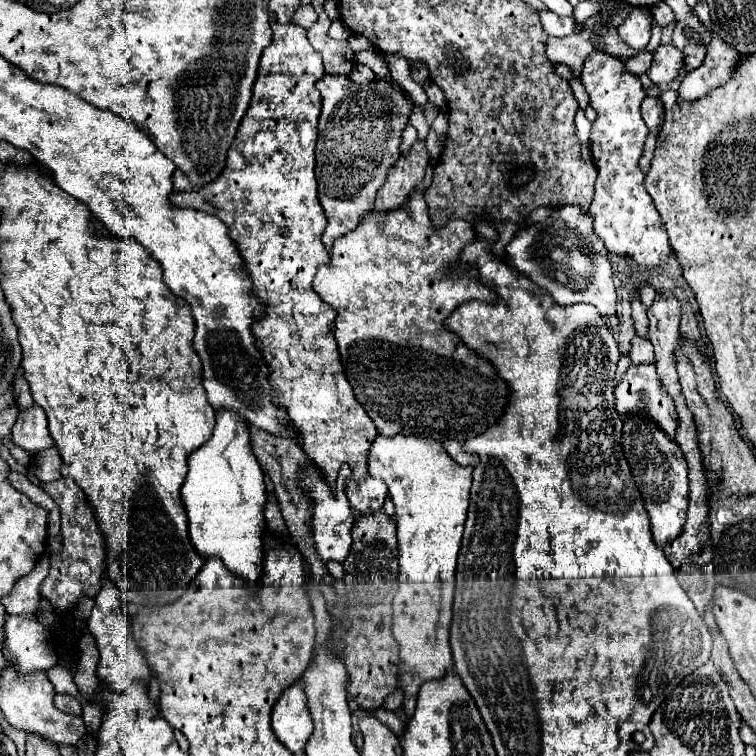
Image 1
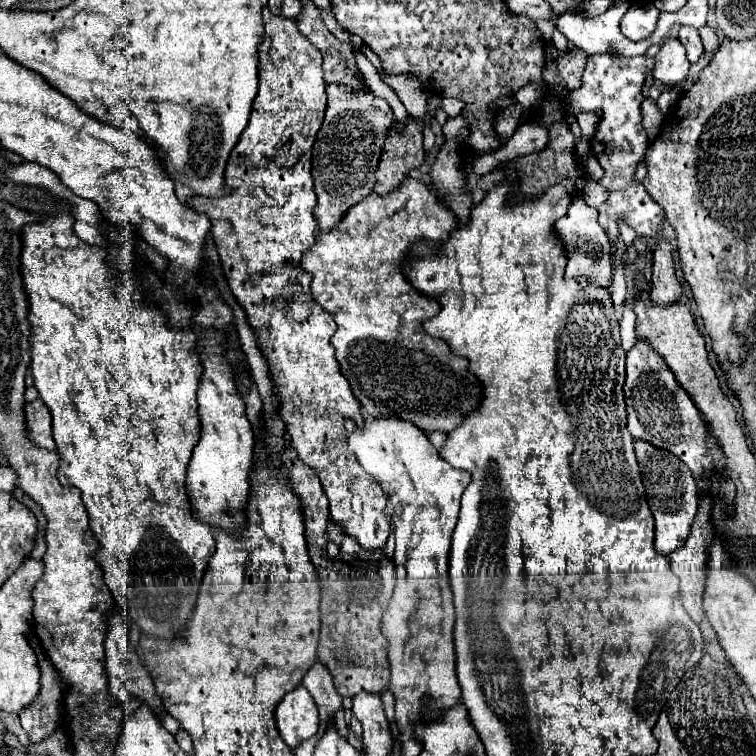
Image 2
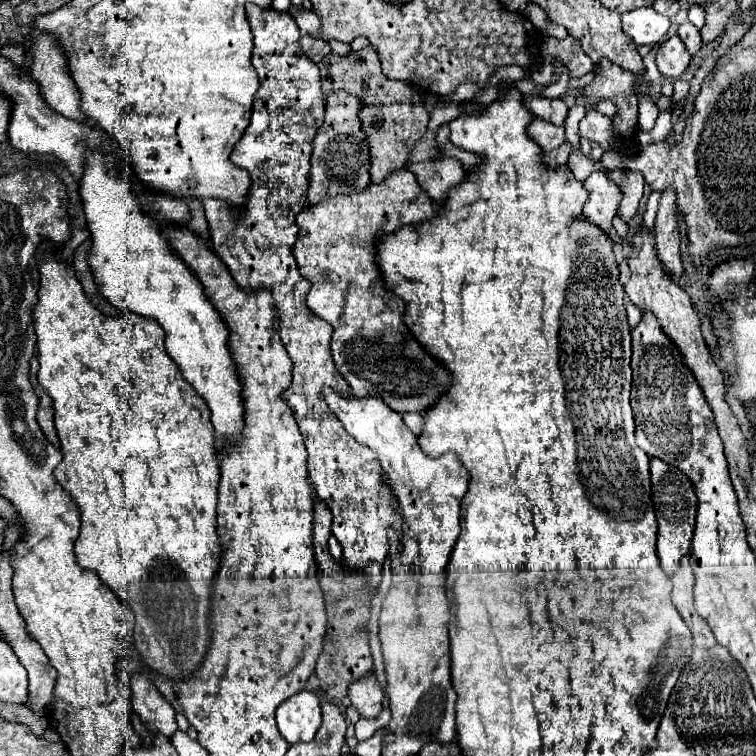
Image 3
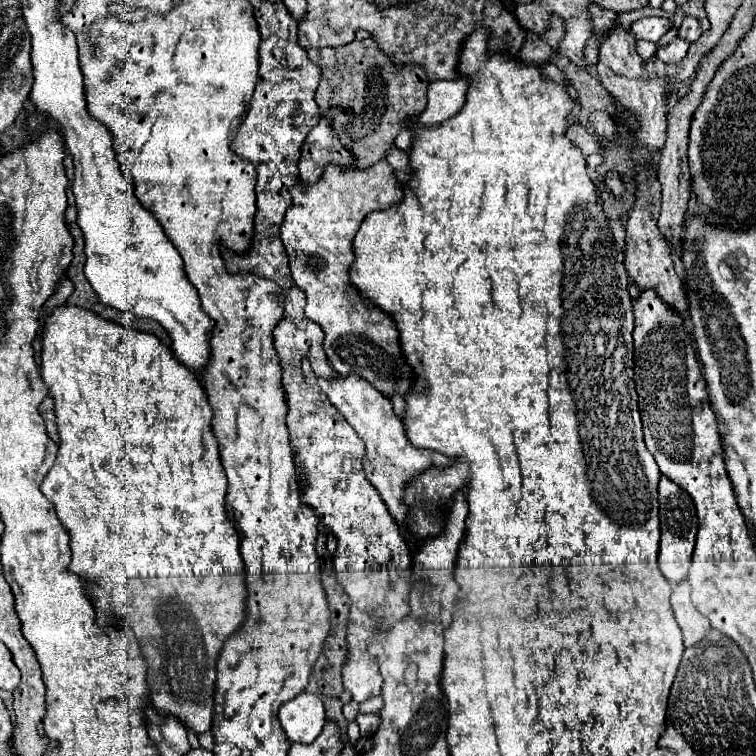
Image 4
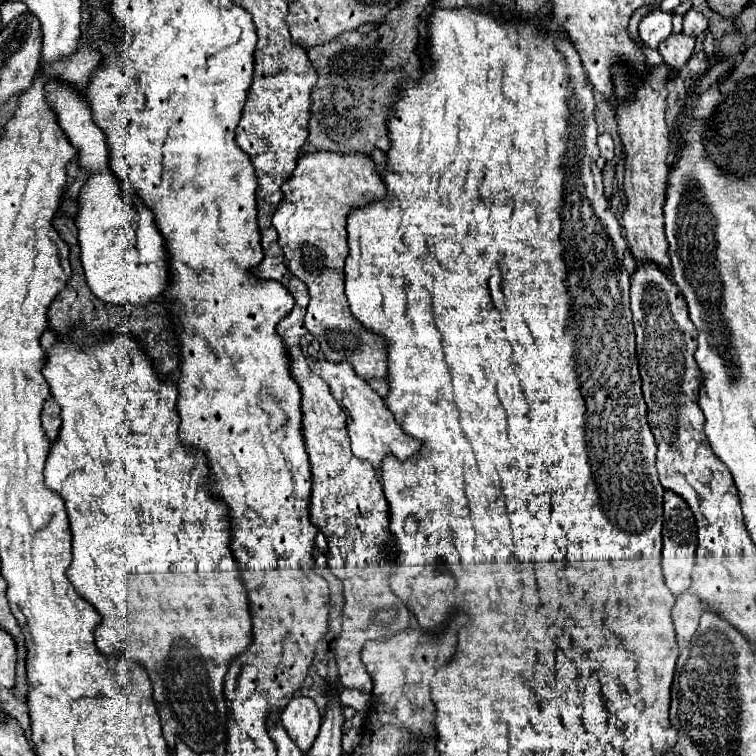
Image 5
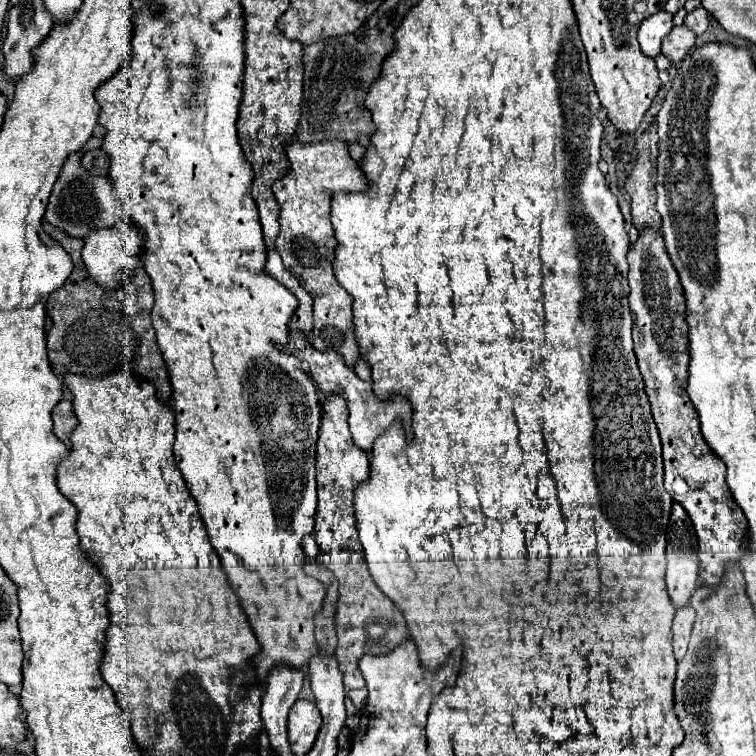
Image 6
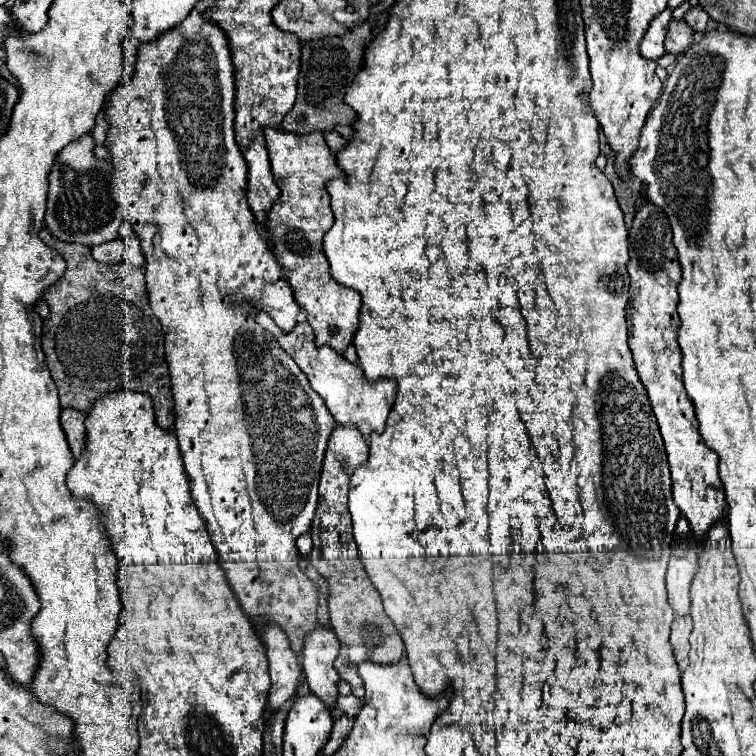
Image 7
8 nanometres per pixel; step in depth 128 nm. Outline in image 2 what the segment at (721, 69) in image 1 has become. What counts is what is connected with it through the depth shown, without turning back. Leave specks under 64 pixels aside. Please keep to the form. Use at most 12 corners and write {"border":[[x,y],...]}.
{"border":[[702,26],[704,56],[710,58],[718,48],[714,28]]}

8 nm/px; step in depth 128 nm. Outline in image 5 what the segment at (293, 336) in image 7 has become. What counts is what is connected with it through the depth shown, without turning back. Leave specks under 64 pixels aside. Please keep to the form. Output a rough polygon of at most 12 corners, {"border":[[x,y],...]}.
{"border":[[320,358],[312,368],[348,414],[352,452],[380,470],[420,442],[396,424],[352,364]]}

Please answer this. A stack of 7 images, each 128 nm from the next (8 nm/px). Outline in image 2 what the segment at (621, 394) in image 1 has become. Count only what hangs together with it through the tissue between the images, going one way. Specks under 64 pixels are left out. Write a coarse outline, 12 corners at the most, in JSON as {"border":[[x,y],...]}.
{"border":[[644,340],[628,350],[628,430],[678,456],[700,492],[724,456]]}

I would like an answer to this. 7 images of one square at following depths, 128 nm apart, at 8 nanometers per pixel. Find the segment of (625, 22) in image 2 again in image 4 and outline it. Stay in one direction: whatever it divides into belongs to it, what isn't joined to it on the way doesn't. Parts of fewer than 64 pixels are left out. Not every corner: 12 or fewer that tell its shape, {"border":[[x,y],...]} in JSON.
{"border":[[658,16],[632,24],[632,32],[658,42],[672,24]]}

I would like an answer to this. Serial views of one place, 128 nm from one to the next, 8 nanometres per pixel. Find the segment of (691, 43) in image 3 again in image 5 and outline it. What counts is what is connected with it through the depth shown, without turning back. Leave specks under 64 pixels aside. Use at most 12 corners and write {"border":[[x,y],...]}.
{"border":[[698,10],[684,14],[684,32],[700,36],[708,28],[708,20]]}

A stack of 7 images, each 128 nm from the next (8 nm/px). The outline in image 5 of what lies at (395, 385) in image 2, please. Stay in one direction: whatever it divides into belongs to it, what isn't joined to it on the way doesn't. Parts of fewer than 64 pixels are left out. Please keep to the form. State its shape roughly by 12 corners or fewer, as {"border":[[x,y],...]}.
{"border":[[300,154],[272,224],[326,360],[386,378],[344,294],[346,216],[386,194],[370,156]]}

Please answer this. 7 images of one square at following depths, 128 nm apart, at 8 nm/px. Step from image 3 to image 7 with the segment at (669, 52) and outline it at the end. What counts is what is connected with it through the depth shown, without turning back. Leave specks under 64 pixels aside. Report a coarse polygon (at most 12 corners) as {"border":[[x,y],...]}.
{"border":[[670,20],[666,52],[680,54],[694,42],[684,20]]}

